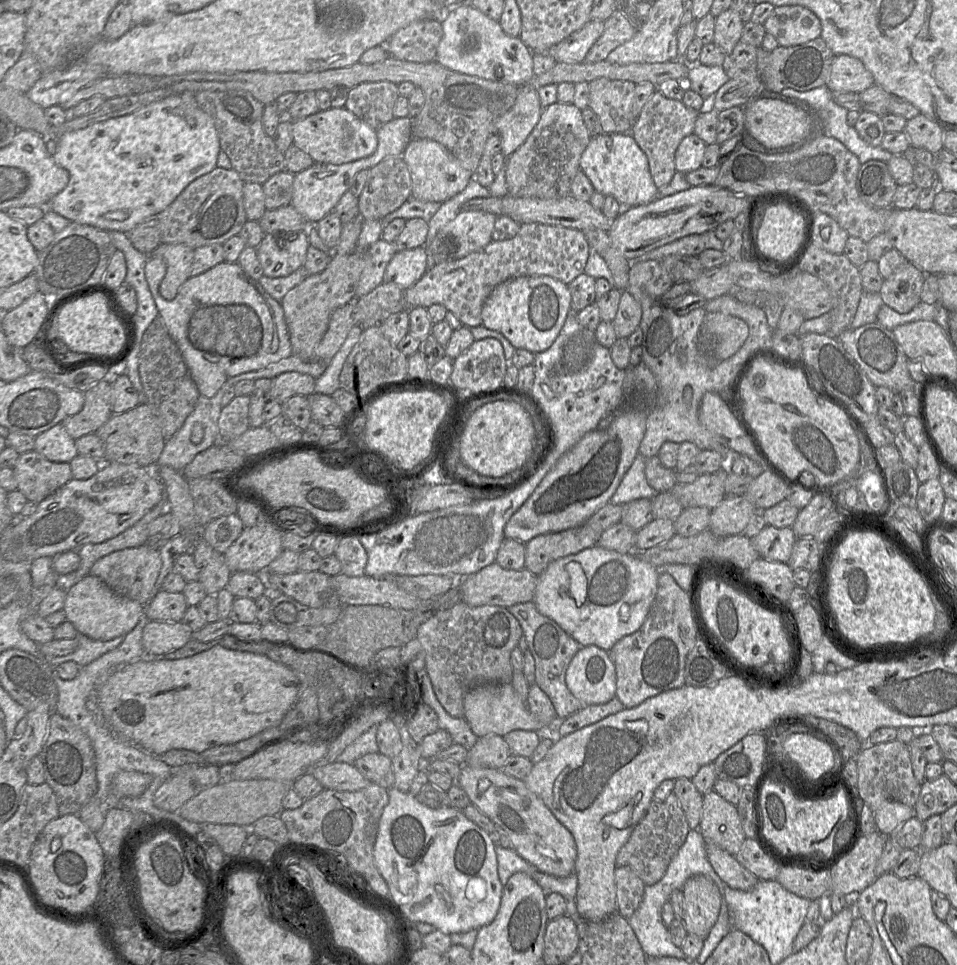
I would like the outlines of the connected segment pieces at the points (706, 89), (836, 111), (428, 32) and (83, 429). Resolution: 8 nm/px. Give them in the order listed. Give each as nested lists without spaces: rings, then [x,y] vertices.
[[[697,62],[694,64],[688,64],[688,71],[683,81],[688,88],[707,99],[708,103],[708,99],[711,99],[716,91],[729,79],[730,78],[726,75],[722,66],[706,66]]]
[[[827,86],[808,91],[785,88],[781,93],[784,96],[807,102],[820,119],[820,129],[824,130],[826,135],[842,142],[851,153],[858,157],[861,164],[873,159],[887,162],[893,155],[881,146],[866,143],[858,135],[854,126],[847,122],[848,109],[833,100],[833,93]]]
[[[416,21],[398,30],[388,40],[387,53],[409,62],[433,62],[442,36],[443,28],[439,21]]]
[[[111,376],[84,392],[84,405],[80,412],[66,417],[61,423],[74,439],[95,433],[112,416]]]

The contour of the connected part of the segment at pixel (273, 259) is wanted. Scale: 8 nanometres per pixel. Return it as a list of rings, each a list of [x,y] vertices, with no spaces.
[[[307,230],[266,233],[256,248],[264,276],[285,277],[303,267],[309,245]]]

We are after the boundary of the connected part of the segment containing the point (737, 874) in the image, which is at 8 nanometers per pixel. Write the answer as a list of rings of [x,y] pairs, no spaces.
[[[713,843],[706,844],[707,858],[721,880],[733,889],[752,890],[759,879],[741,865],[735,855]]]

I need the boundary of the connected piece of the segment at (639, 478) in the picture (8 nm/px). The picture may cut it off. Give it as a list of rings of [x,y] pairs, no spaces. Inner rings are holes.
[[[638,453],[613,494],[610,500],[612,504],[624,505],[628,502],[643,498],[652,500],[658,495],[659,492],[647,482],[645,464],[646,458]]]

